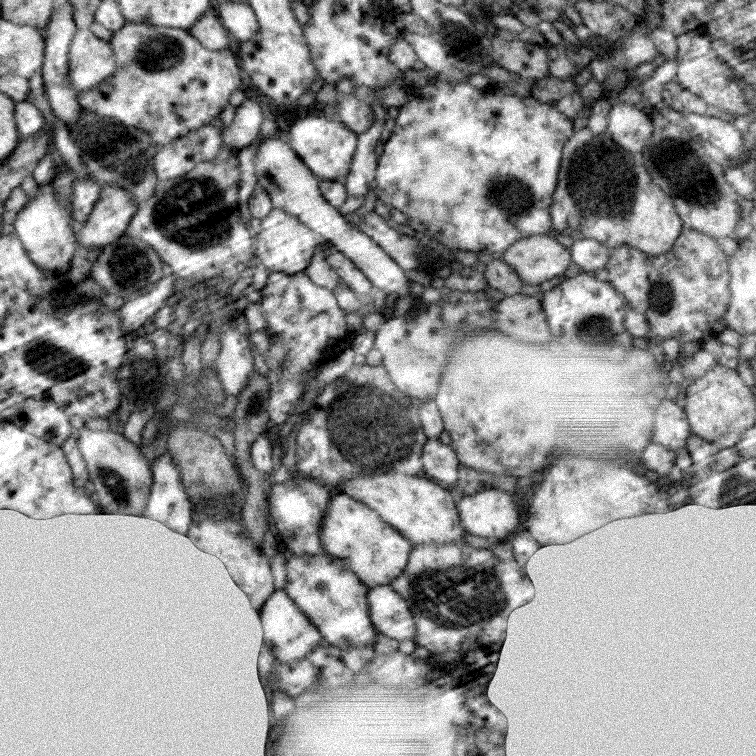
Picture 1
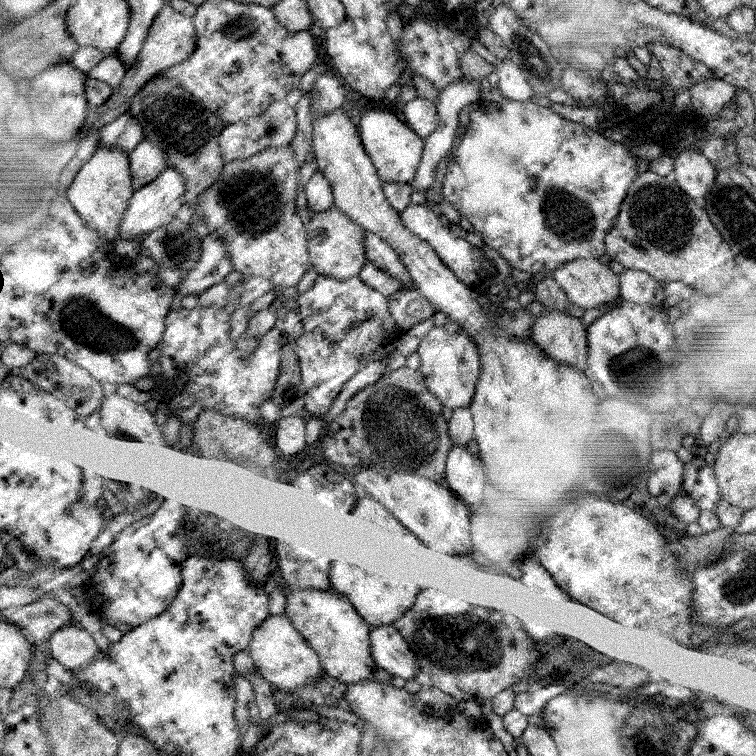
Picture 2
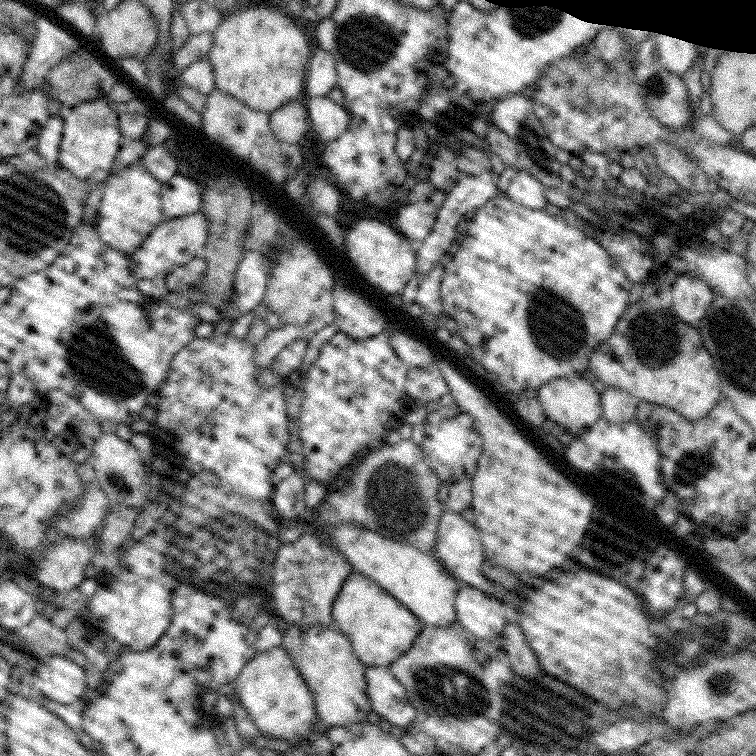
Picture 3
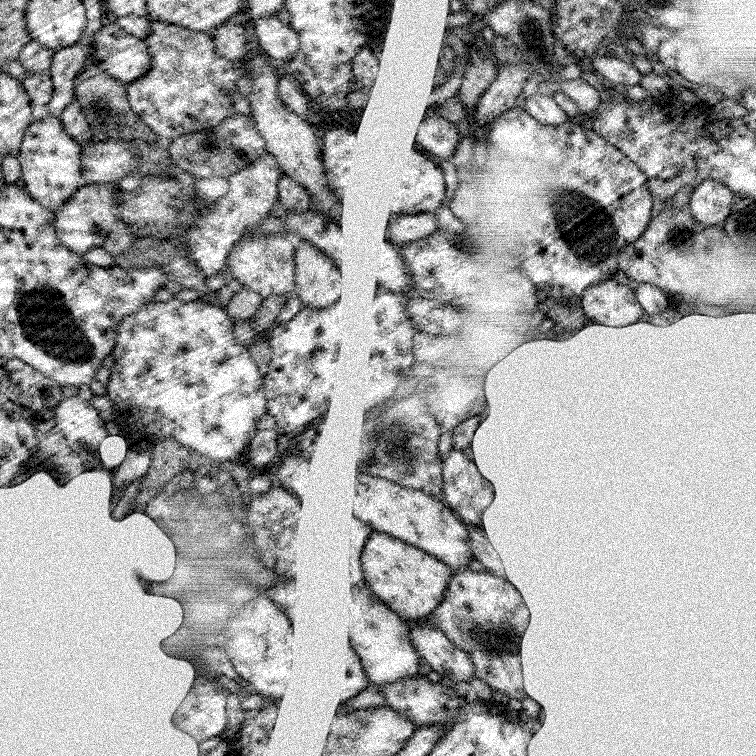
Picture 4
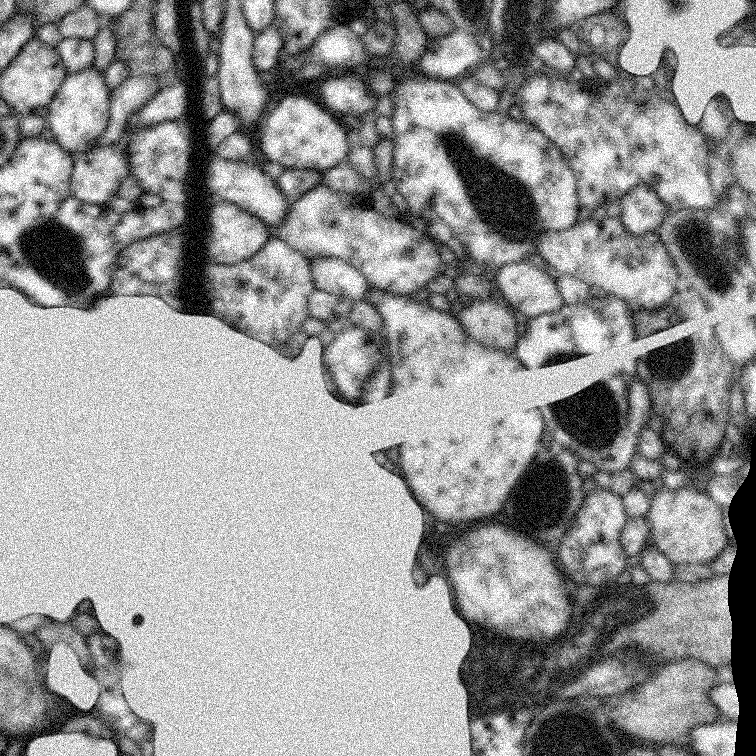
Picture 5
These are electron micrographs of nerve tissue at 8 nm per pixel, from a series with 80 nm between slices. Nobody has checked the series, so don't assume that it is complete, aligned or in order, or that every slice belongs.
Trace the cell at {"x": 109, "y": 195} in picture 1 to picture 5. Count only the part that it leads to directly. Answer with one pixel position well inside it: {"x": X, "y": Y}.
{"x": 99, "y": 171}

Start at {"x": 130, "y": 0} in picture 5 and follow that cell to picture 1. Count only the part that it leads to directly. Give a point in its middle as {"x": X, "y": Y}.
{"x": 8, "y": 50}

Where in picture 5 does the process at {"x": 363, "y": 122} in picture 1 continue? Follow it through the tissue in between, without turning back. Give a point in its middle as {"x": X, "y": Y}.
{"x": 350, "y": 96}

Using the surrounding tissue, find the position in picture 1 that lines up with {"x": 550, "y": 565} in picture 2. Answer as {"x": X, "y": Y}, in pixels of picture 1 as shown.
{"x": 537, "y": 534}

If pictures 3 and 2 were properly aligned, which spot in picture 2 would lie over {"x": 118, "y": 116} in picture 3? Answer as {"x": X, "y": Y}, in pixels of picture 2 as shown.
{"x": 84, "y": 84}

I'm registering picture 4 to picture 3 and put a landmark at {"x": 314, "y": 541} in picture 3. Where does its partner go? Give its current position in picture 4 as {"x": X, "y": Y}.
{"x": 285, "y": 491}

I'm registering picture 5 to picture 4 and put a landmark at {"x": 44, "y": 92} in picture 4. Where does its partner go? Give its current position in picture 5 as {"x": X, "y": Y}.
{"x": 82, "y": 58}

